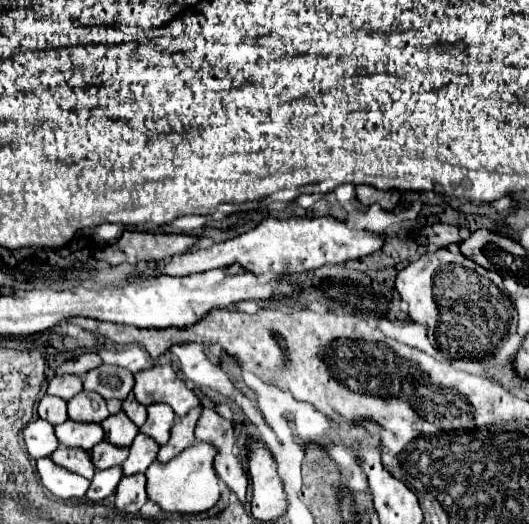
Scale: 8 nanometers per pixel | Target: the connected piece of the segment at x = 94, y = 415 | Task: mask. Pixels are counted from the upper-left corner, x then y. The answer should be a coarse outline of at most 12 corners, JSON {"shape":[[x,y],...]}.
{"shape":[[82,390],[68,402],[74,422],[102,422],[106,400]]}

